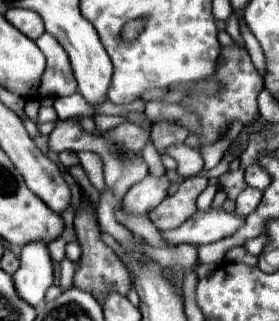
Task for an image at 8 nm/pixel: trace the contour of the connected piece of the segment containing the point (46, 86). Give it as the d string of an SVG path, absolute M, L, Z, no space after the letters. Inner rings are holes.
M43 33L37 39L39 49L47 57L47 69L41 77L41 87L37 91L37 97L63 97L77 92L77 83L74 78L71 64L65 50L49 33Z

